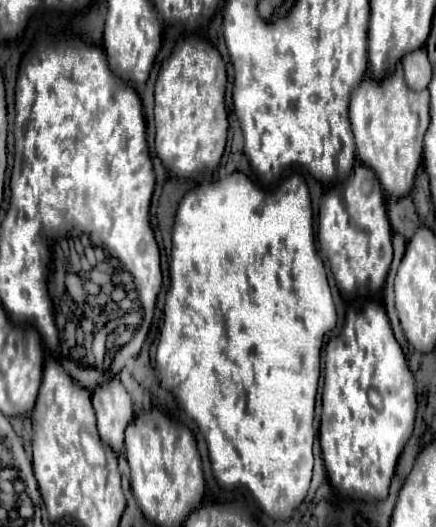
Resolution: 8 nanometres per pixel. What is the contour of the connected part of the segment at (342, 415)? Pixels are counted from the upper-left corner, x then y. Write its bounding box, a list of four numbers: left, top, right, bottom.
[318,301,415,501]

